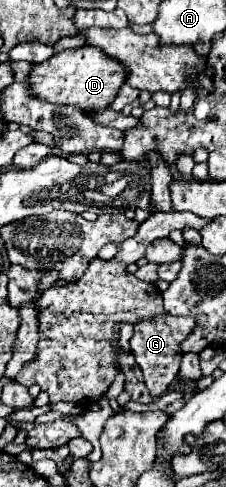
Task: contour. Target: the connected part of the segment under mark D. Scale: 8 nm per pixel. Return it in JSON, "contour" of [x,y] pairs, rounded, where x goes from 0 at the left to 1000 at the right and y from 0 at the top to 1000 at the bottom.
{"contour":[[[420,94],[279,103],[226,115],[208,127],[146,136],[146,144],[119,156],[137,197],[279,218],[350,218],[358,226],[394,226],[394,230],[473,222],[509,205],[544,168],[553,168],[553,140],[518,123],[473,119]]]}

